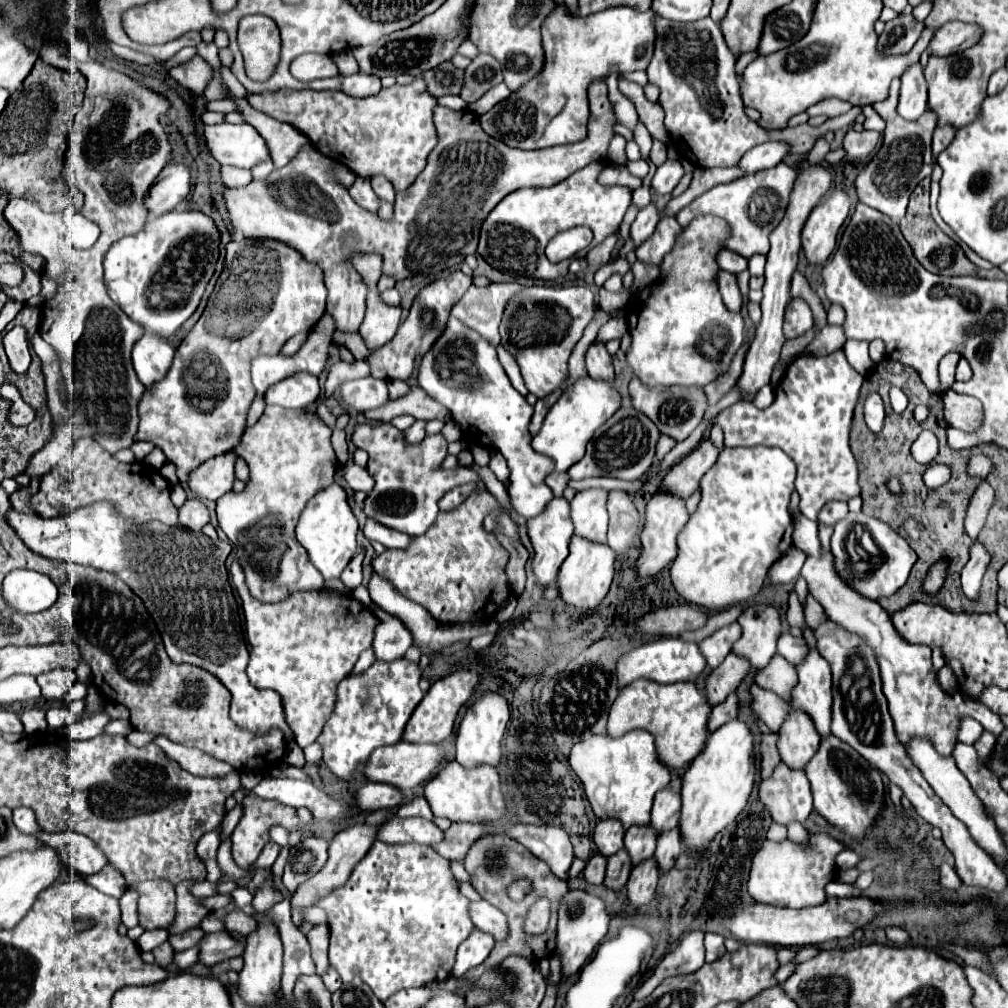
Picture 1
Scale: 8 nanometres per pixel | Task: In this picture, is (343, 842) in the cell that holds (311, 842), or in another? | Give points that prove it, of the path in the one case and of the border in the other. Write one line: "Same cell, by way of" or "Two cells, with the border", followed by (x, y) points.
Two cells, with the border (306, 882), (314, 877), (318, 871), (321, 871), (322, 867), (326, 864), (329, 841)

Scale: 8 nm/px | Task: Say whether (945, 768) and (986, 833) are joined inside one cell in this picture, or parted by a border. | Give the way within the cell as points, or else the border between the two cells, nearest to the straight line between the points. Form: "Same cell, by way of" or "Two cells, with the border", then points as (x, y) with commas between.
Same cell, by way of (959, 800)

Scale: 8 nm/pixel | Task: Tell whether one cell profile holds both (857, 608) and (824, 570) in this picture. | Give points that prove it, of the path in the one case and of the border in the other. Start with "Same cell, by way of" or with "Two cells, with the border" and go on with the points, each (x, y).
Same cell, by way of (838, 588)

